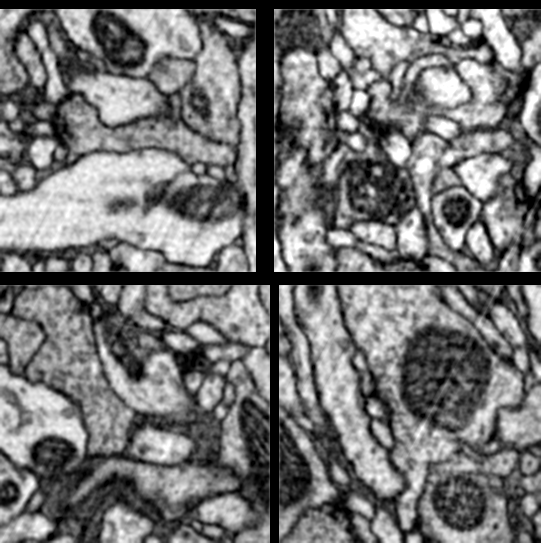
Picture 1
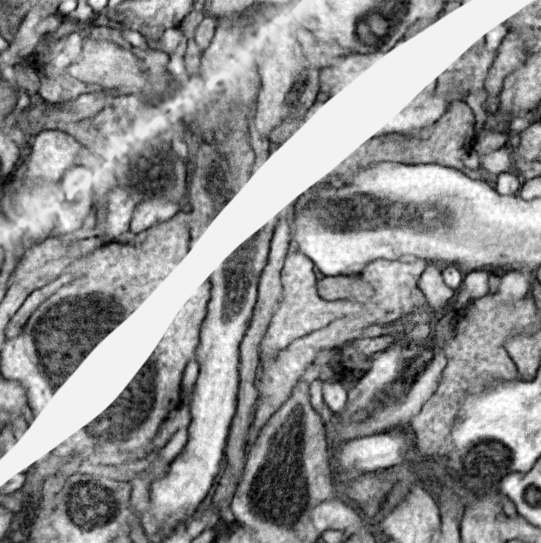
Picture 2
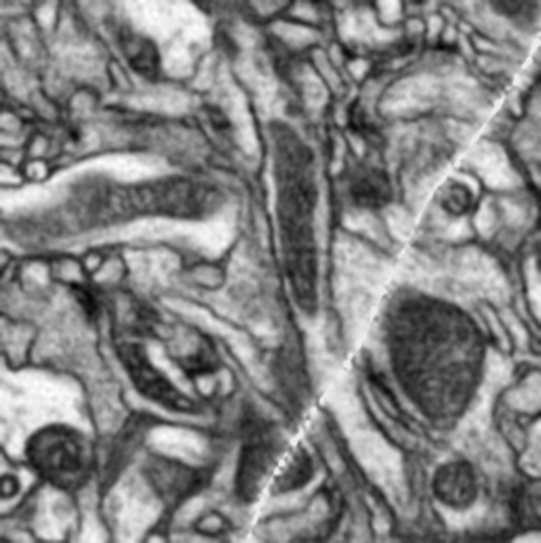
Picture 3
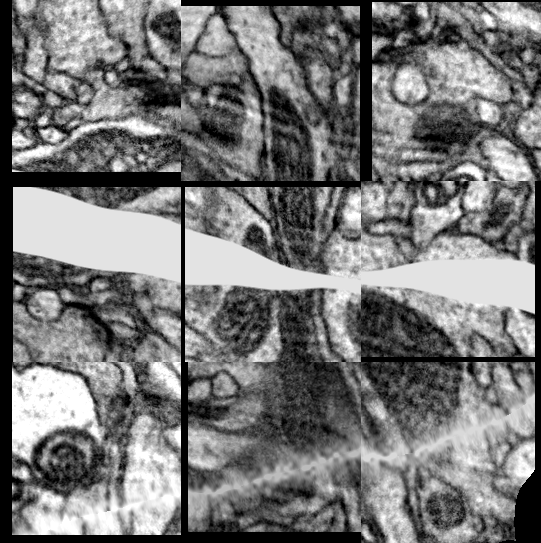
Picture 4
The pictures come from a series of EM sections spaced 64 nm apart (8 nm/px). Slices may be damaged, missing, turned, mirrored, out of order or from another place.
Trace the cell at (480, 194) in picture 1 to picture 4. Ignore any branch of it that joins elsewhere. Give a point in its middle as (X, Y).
(510, 162)

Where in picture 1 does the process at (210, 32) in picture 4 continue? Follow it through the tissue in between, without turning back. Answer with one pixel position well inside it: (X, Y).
(171, 76)

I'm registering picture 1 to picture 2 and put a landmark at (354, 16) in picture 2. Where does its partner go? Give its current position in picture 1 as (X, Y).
(145, 43)

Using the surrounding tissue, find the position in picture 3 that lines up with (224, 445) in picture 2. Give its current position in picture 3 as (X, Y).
(327, 412)

